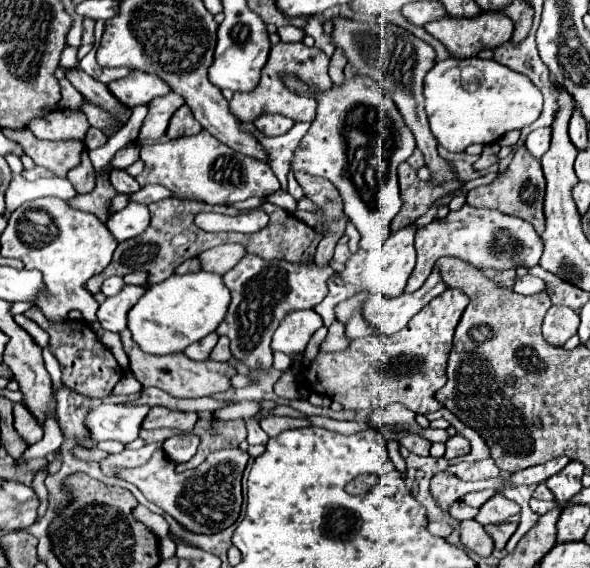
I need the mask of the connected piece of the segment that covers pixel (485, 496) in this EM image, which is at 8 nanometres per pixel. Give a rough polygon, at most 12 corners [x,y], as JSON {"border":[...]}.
{"border":[[479,490],[463,496],[465,504],[479,508],[495,490]]}

